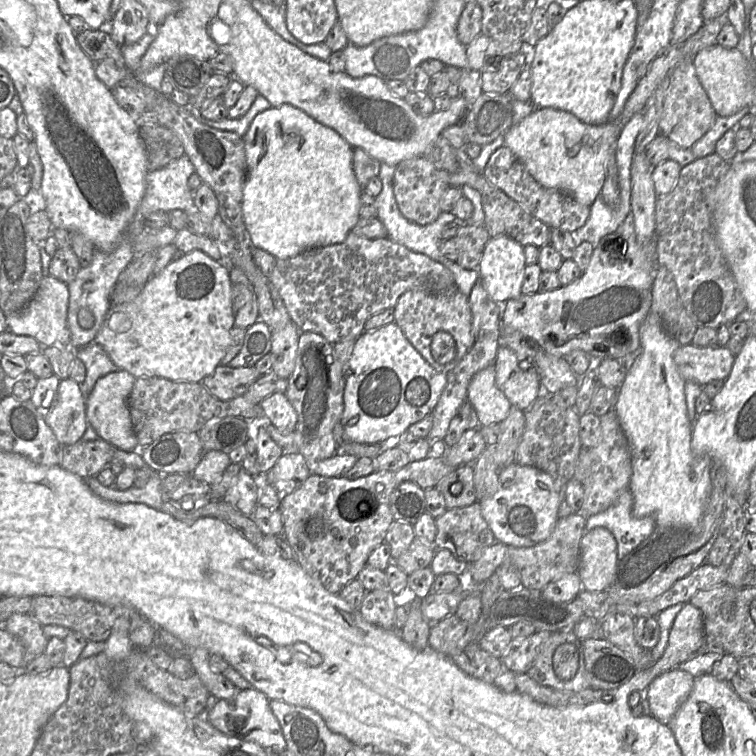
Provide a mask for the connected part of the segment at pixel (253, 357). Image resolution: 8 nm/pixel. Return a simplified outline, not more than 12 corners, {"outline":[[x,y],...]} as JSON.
{"outline":[[259,318],[227,365],[254,366],[271,351],[272,330]]}

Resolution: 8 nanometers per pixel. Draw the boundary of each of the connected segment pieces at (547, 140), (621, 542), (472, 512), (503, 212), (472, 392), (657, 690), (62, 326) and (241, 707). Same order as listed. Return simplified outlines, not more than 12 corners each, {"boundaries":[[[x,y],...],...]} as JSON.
{"boundaries":[[[683,62],[649,65],[611,122],[535,108],[504,145],[542,186],[591,206],[627,122]],[[631,491],[586,518],[586,532],[604,527],[617,542],[618,559],[656,526],[651,516],[634,517]],[[479,502],[435,518],[434,547],[476,561],[496,541]],[[459,168],[450,186],[479,191],[490,238],[550,245],[551,227],[491,184]],[[494,364],[476,373],[467,400],[480,425],[500,424],[511,403]],[[671,669],[644,692],[651,715],[667,725],[690,695],[689,672]],[[44,276],[7,330],[70,347],[67,284]],[[251,688],[204,713],[223,734],[286,749],[269,698]]]}

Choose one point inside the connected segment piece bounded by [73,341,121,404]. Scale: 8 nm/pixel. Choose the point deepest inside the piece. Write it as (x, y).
(97, 362)

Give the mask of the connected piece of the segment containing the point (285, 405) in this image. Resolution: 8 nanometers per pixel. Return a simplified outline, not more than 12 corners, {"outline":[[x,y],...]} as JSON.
{"outline":[[285,393],[260,402],[264,420],[280,431],[295,430],[297,413]]}

